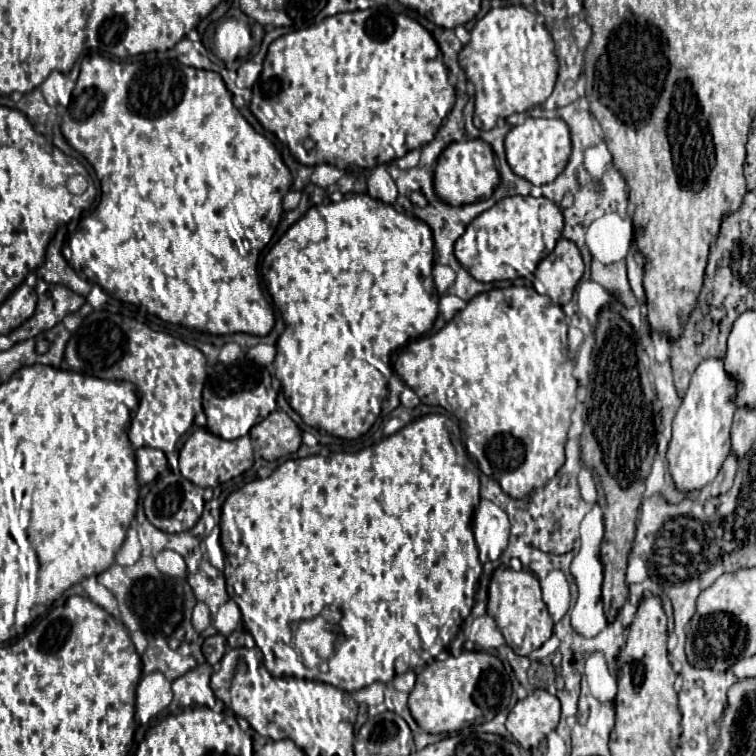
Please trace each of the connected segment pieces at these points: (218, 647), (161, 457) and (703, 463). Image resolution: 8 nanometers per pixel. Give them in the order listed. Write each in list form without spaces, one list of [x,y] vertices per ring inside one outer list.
[[[219,633],[213,637],[207,637],[203,641],[203,655],[205,655],[207,663],[211,663],[211,665],[217,665],[221,661],[221,657],[225,655],[225,651],[227,651],[227,641]]]
[[[142,447],[135,453],[137,479],[141,485],[154,482],[167,469],[165,453],[159,449]]]
[[[711,357],[699,363],[695,369],[683,403],[673,419],[673,439],[669,443],[667,461],[671,477],[681,491],[695,491],[709,485],[723,461],[731,453],[731,421],[735,415],[735,395],[741,383],[725,371],[723,359]]]

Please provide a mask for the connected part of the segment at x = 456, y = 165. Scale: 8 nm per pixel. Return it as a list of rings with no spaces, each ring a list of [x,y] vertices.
[[[469,139],[461,143],[451,143],[443,149],[443,153],[437,159],[437,169],[435,169],[435,193],[439,195],[441,201],[449,205],[467,205],[475,201],[489,199],[499,185],[499,171],[495,167],[495,155],[489,143],[483,139]]]

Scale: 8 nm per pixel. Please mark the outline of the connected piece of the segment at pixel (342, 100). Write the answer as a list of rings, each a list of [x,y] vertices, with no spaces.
[[[385,7],[337,13],[321,23],[281,35],[269,45],[261,85],[259,81],[253,85],[251,113],[267,131],[275,133],[303,165],[343,163],[343,167],[357,165],[371,169],[391,163],[435,139],[441,121],[455,103],[449,69],[441,59],[443,55],[433,35],[403,13],[393,13]]]

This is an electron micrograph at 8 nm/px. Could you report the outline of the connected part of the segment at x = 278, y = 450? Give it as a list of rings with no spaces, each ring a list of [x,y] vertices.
[[[273,411],[263,423],[249,431],[249,437],[255,443],[255,451],[265,461],[277,461],[301,447],[301,429],[283,411]]]

